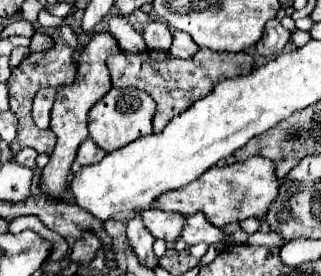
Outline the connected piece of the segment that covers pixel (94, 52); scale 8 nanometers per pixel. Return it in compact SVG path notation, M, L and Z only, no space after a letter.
M95 33L91 37L91 41L83 47L81 55L77 57L77 77L71 85L63 85L61 89L57 89L57 97L55 97L55 105L51 111L51 129L57 135L57 145L55 151L51 153L49 165L45 165L43 175L41 175L41 185L43 191L47 193L55 193L55 197L63 197L63 191L67 189L69 177L71 177L71 163L77 155L77 147L81 145L83 139L89 137L87 133L87 113L89 109L103 99L103 95L111 89L111 77L109 77L109 69L105 65L109 55L119 53L119 45L115 41L115 37L111 37L111 33Z

